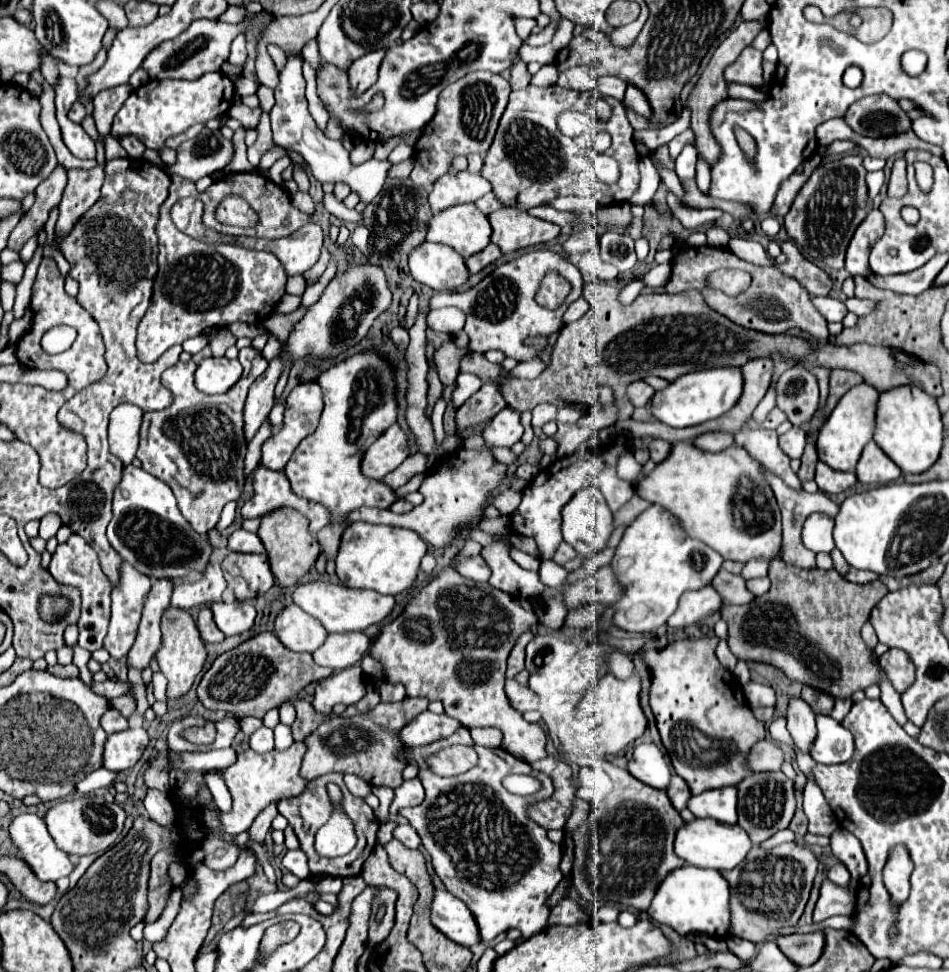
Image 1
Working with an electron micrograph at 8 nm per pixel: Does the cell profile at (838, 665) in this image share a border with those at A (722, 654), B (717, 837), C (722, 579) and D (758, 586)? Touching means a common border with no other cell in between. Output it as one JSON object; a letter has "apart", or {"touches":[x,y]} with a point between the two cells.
{"A":{"touches":[731,650]},"B":"apart","C":{"touches":[739,604]},"D":{"touches":[769,587]}}

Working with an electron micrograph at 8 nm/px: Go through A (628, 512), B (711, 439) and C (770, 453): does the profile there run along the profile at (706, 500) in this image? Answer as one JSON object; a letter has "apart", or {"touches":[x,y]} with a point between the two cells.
{"A":{"touches":[643,498]},"B":{"touches":[711,451]},"C":{"touches":[749,453]}}

